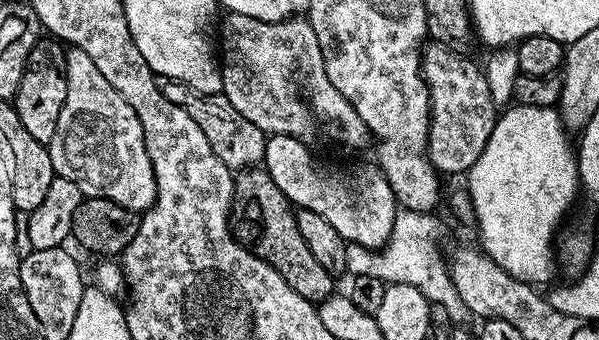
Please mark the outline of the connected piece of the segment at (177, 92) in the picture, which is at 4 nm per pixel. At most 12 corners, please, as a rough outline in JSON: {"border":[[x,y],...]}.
{"border":[[160,76],[157,86],[207,135],[226,167],[260,166],[267,134],[222,94]]}

